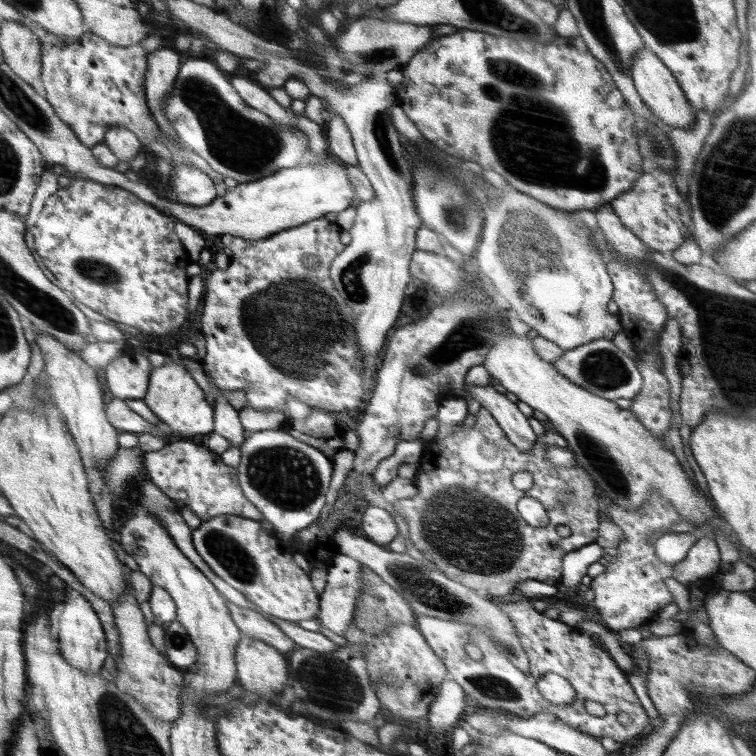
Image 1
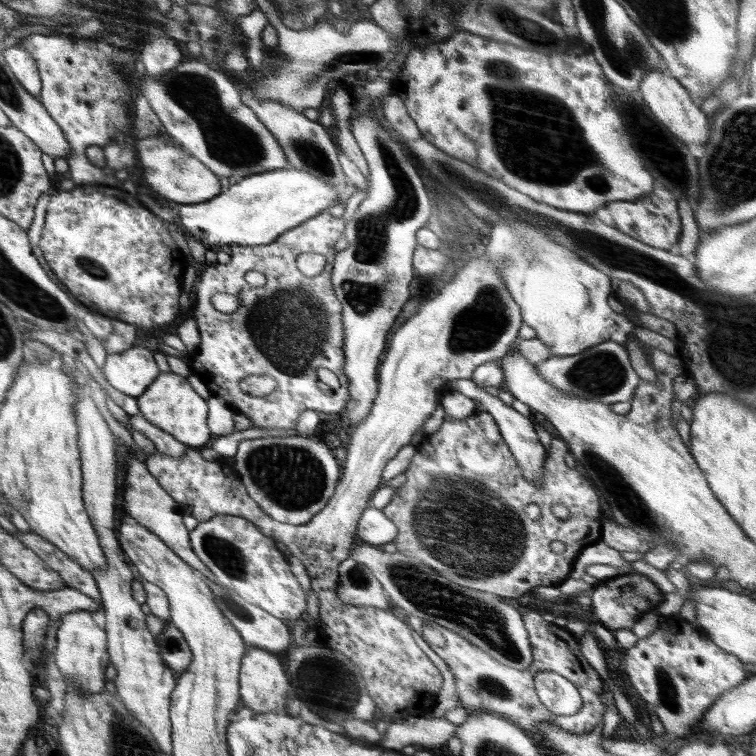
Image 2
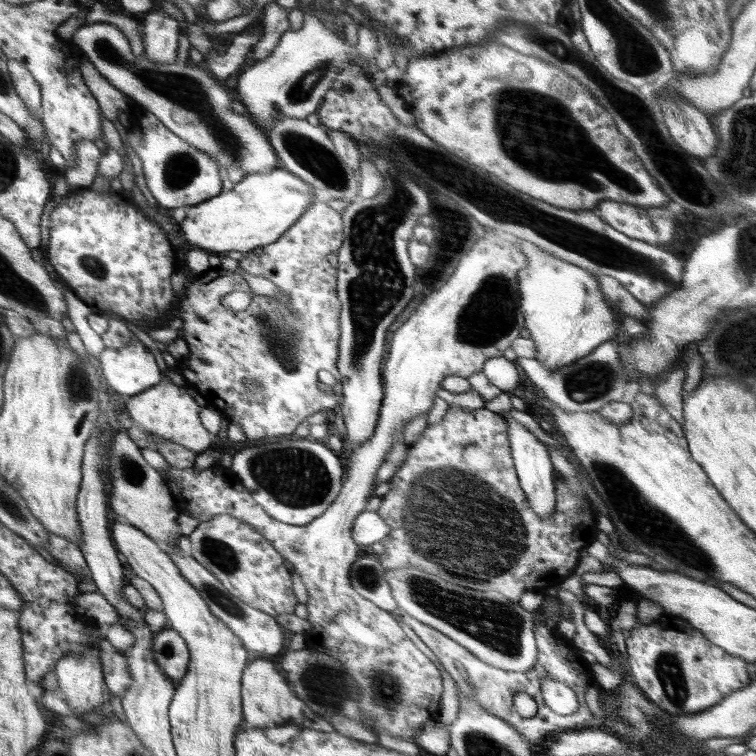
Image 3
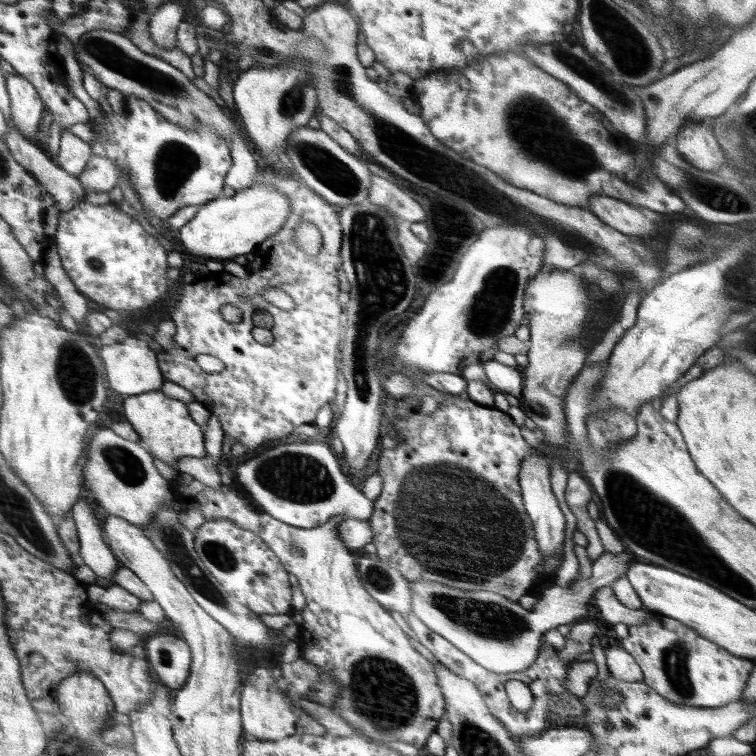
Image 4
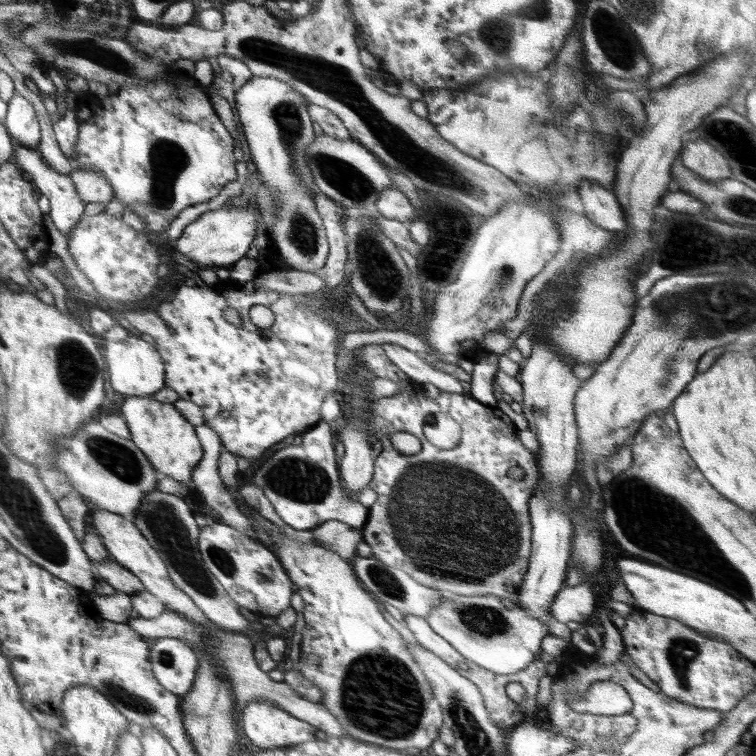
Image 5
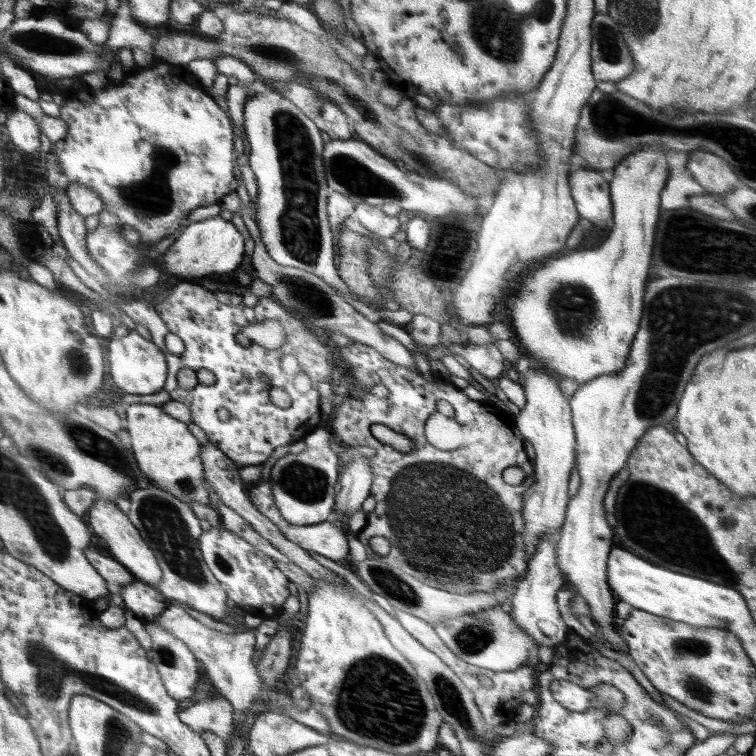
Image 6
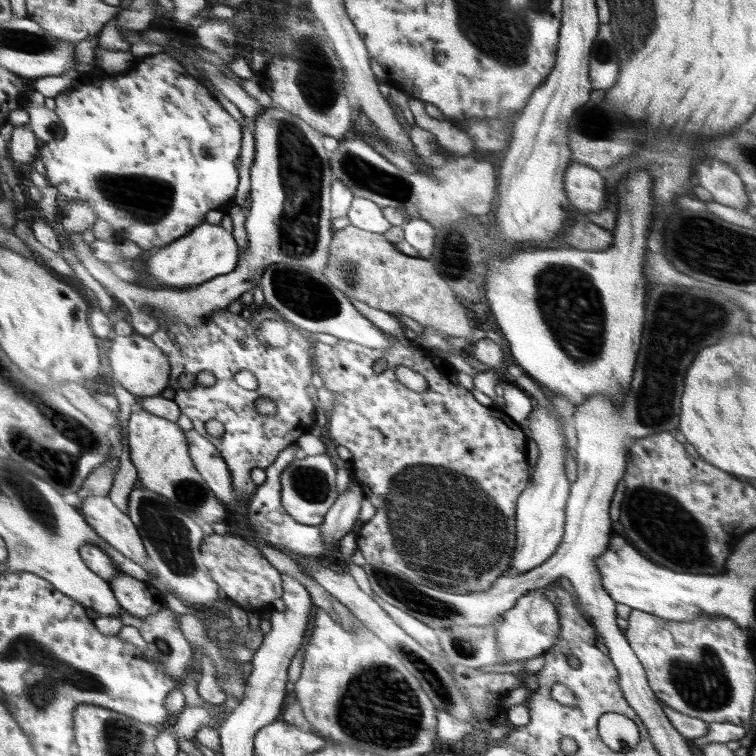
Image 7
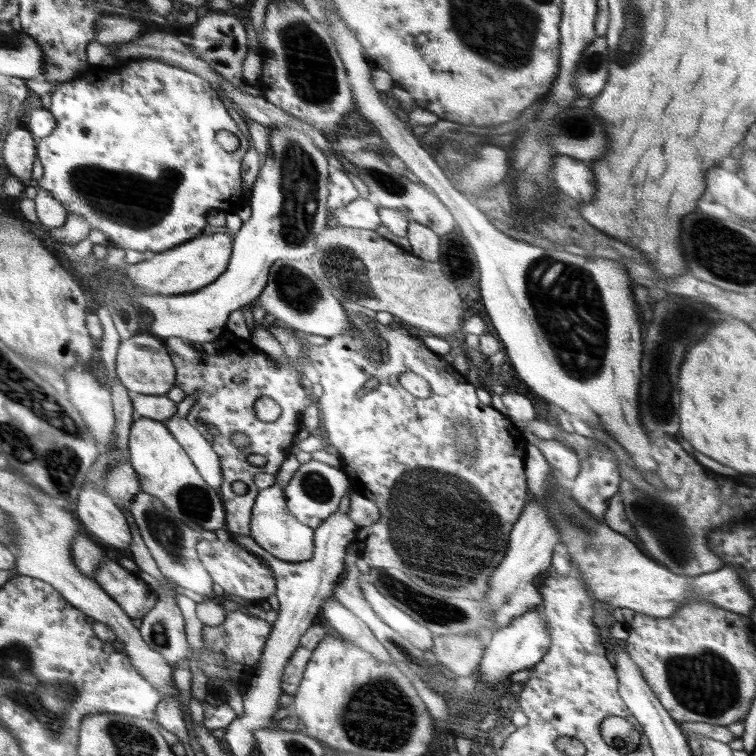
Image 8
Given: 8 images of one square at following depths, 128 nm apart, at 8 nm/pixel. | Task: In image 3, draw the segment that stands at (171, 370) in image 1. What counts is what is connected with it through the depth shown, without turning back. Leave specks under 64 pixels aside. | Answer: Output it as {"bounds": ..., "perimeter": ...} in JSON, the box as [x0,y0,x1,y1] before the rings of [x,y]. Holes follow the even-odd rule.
{"bounds":[125,378,213,455],"perimeter":[[[163,378],[156,386],[131,396],[125,410],[134,422],[144,427],[146,434],[171,440],[199,455],[213,448],[211,434],[200,422],[199,412],[202,408],[194,397],[187,393],[187,387],[180,387]]]}

